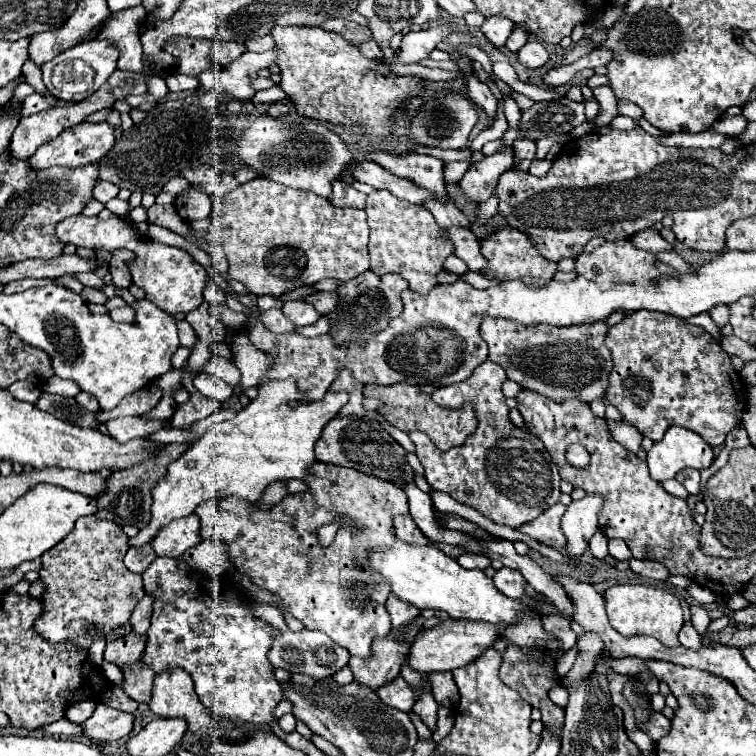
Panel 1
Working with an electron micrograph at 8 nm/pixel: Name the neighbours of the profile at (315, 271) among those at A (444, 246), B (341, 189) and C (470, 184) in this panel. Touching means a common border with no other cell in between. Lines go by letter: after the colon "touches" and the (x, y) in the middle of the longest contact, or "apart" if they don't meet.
A: touches (368, 238)
B: touches (343, 207)
C: apart

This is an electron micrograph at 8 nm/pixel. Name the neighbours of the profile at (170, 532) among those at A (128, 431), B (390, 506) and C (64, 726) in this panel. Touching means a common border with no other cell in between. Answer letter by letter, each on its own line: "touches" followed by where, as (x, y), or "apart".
A: apart
B: touches (199, 526)
C: apart

